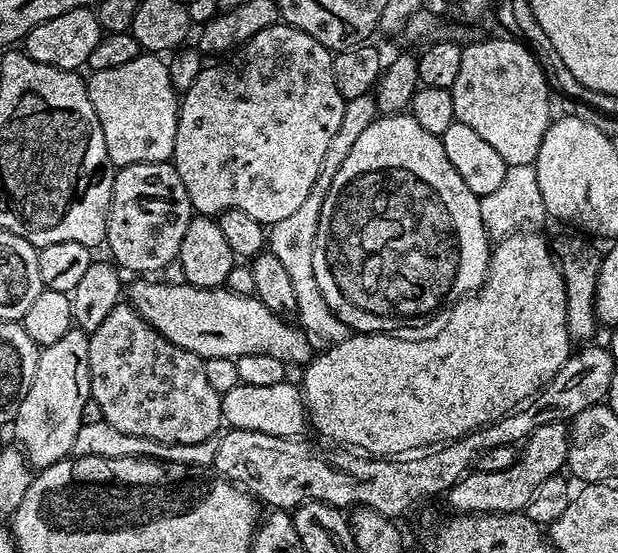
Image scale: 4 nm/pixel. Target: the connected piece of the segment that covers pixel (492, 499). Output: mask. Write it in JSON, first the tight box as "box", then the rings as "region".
{"box":[446,420,570,514],"region":[[[555,420],[538,426],[528,435],[519,449],[516,461],[506,470],[469,471],[447,492],[446,501],[456,514],[483,514],[486,512],[523,512],[534,490],[546,482],[546,478],[561,475],[568,462],[570,428],[567,423]]]}

